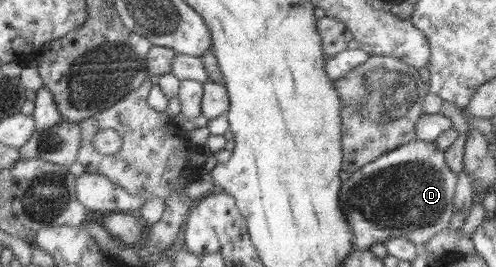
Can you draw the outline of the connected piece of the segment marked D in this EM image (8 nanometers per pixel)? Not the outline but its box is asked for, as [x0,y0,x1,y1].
[339,141,456,250]

